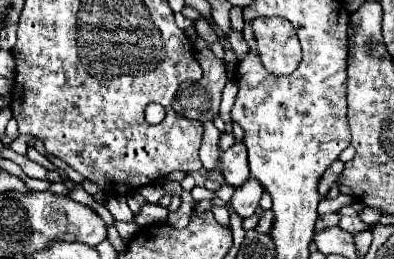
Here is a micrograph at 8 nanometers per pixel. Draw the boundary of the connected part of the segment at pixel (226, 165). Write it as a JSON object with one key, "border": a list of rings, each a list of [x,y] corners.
{"border":[[[236,142],[232,148],[220,154],[220,168],[230,186],[242,186],[250,178],[248,154],[244,142]]]}

